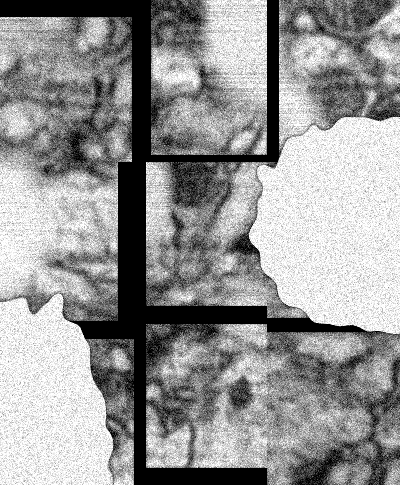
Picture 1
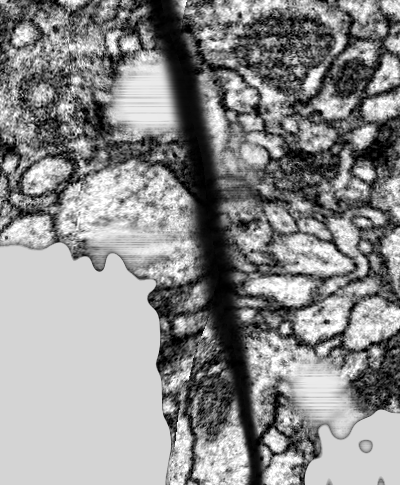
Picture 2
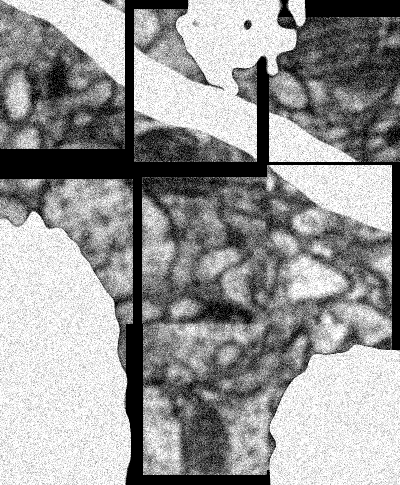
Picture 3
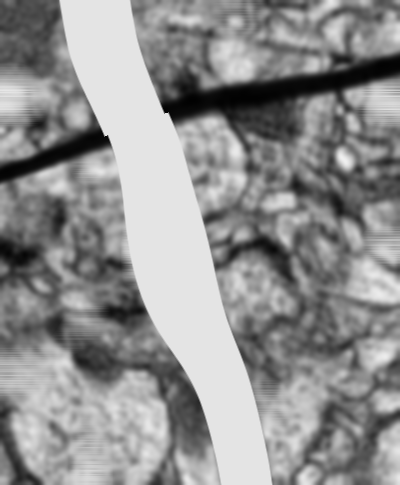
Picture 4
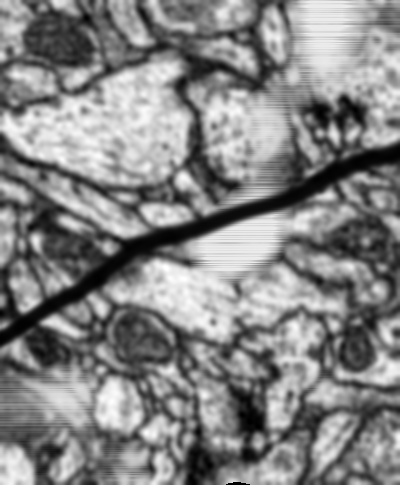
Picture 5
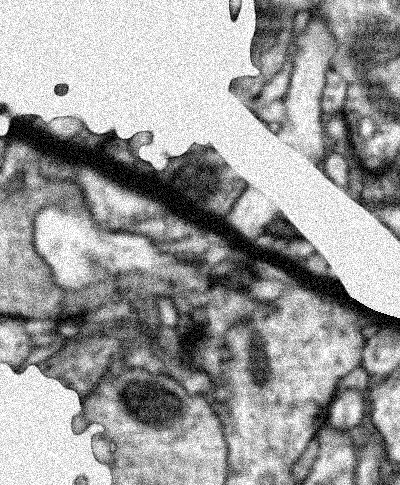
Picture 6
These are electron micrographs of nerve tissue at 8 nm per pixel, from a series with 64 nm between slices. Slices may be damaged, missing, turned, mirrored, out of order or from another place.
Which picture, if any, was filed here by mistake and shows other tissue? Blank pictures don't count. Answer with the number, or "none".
5

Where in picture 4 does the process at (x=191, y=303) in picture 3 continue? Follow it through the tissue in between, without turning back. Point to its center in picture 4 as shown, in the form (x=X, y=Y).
(x=248, y=236)

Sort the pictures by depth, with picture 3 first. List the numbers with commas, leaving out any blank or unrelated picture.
3, 4, 2, 1, 6

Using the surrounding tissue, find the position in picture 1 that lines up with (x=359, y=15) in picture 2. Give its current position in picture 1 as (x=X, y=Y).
(x=388, y=63)

